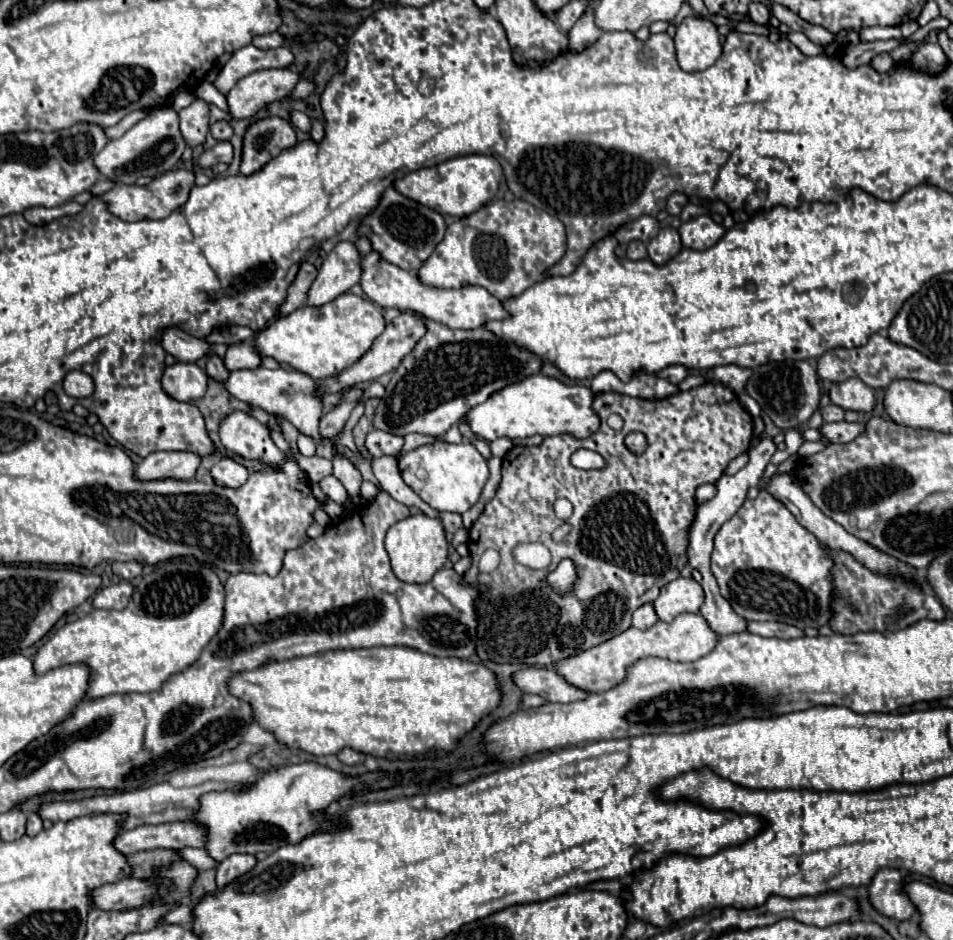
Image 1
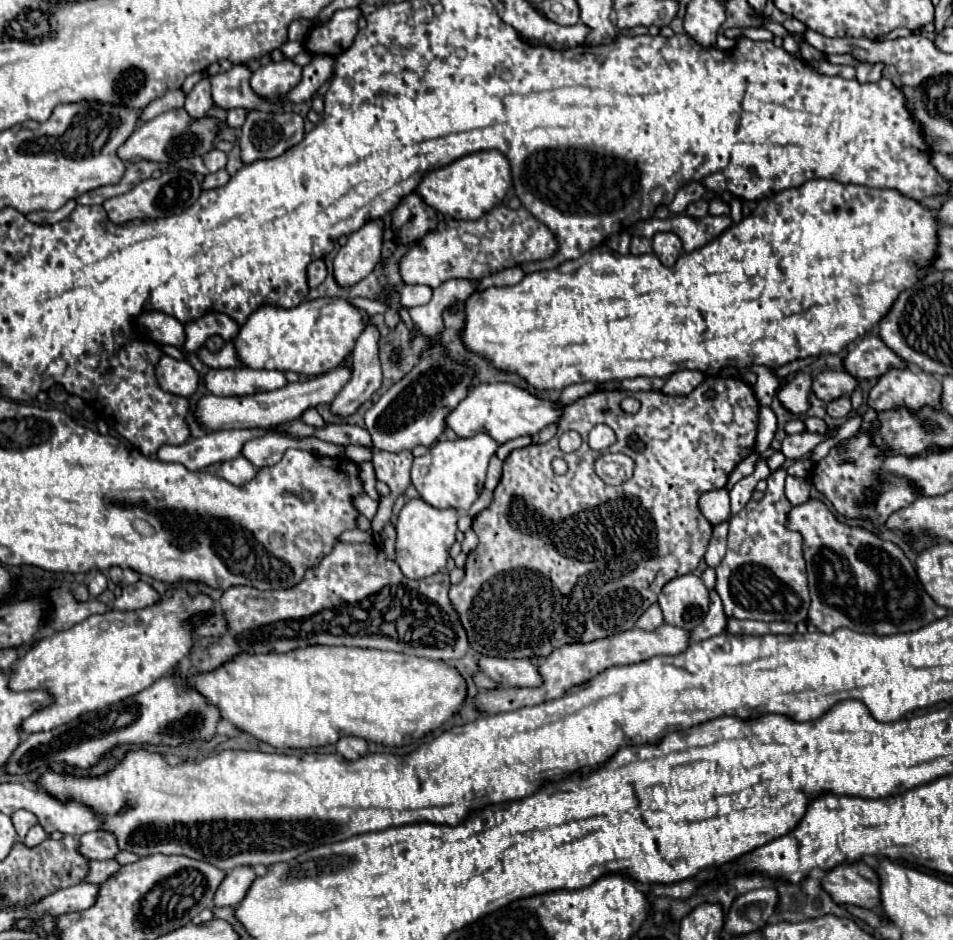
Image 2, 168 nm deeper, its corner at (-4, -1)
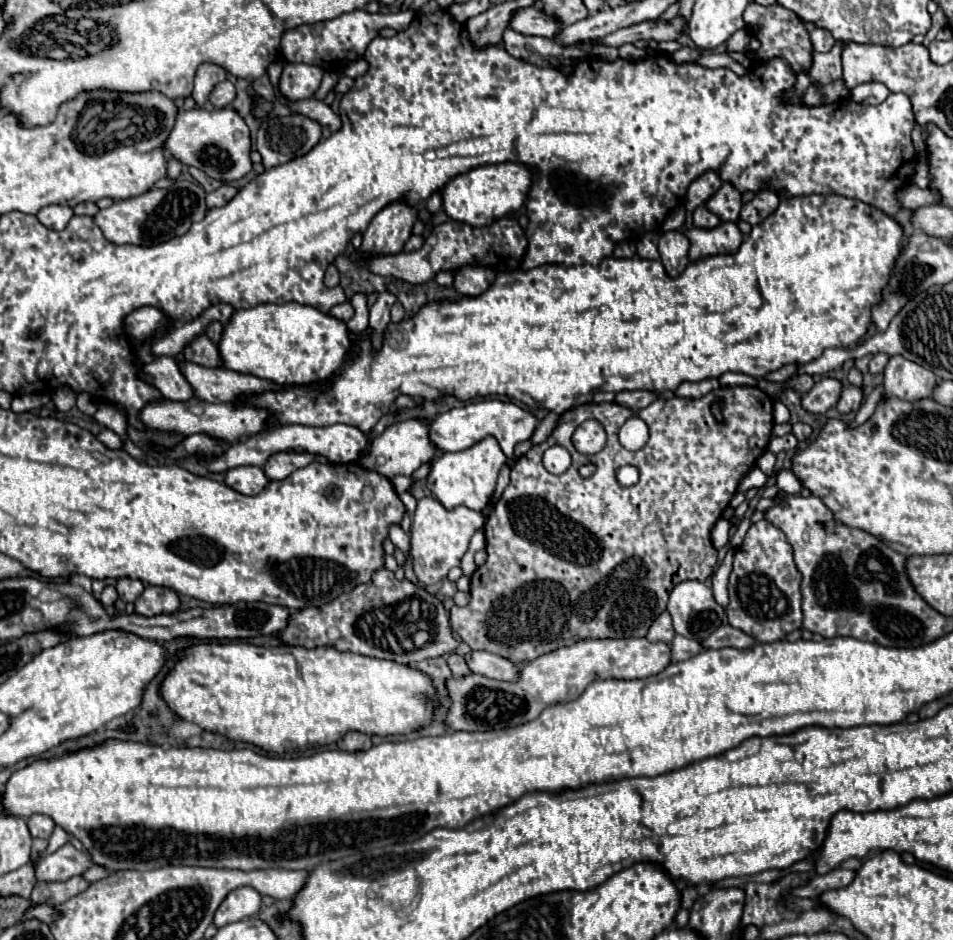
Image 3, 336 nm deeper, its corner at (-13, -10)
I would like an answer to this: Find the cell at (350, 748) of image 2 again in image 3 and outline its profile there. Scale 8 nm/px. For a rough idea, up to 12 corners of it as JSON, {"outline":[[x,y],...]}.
{"outline":[[346,732],[342,750],[366,750],[372,740],[362,732]]}

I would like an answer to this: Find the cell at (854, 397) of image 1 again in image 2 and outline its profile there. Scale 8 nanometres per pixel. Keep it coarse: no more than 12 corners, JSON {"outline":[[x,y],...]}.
{"outline":[[823,371],[813,393],[825,403],[849,399],[859,381],[847,371]]}

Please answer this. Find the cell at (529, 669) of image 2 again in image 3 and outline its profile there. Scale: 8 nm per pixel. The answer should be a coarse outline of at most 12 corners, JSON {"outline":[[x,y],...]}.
{"outline":[[486,650],[464,656],[468,668],[494,680],[518,678],[518,666]]}

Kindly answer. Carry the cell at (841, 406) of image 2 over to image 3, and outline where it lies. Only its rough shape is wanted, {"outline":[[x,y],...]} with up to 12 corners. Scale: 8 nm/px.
{"outline":[[842,382],[836,408],[856,412],[864,398],[862,386]]}

